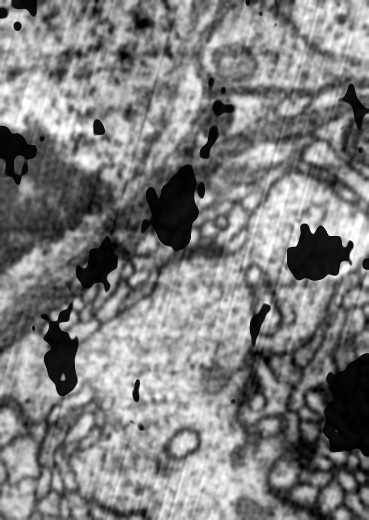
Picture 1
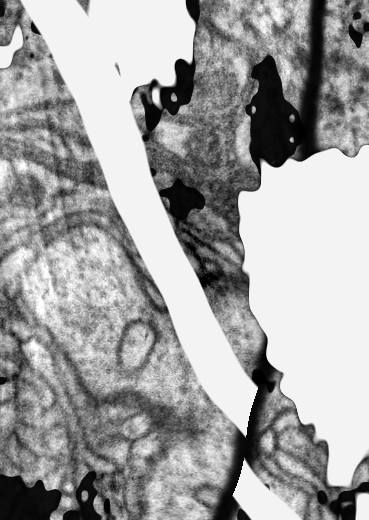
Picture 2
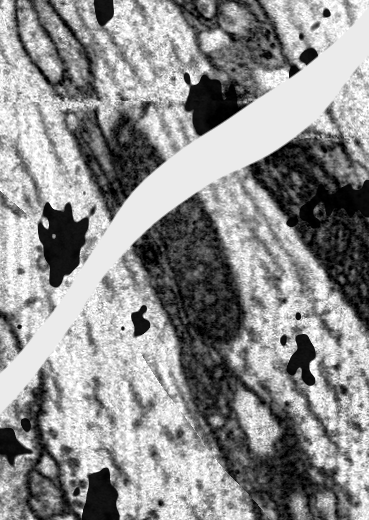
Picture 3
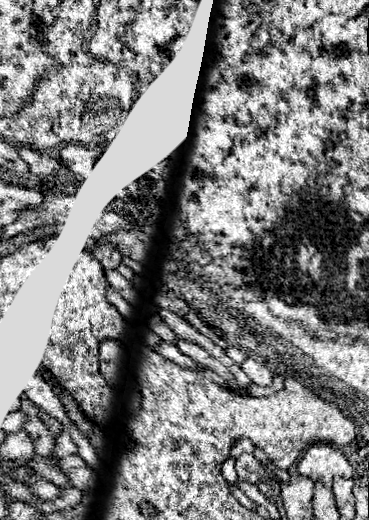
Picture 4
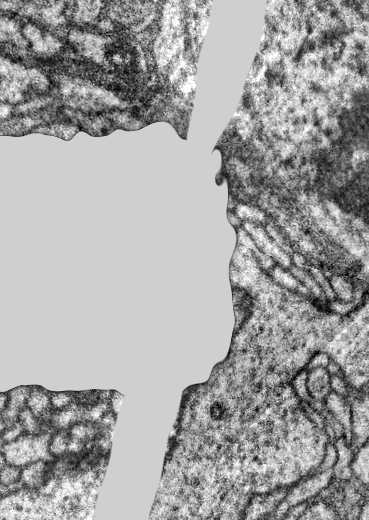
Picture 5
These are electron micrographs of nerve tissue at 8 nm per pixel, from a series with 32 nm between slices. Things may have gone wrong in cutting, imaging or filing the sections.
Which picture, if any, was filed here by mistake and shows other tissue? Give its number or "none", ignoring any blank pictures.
3

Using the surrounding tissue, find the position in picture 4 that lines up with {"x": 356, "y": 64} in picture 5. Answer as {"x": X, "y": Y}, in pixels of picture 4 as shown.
{"x": 295, "y": 156}

